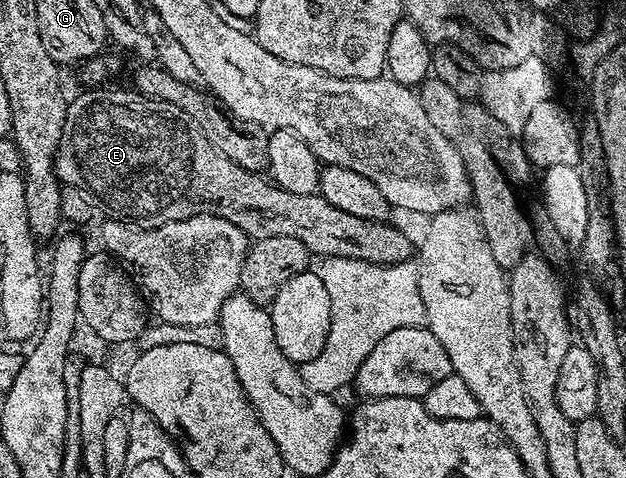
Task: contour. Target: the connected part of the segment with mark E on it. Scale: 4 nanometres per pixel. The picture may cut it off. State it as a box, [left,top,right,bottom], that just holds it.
[55,89,413,263]

